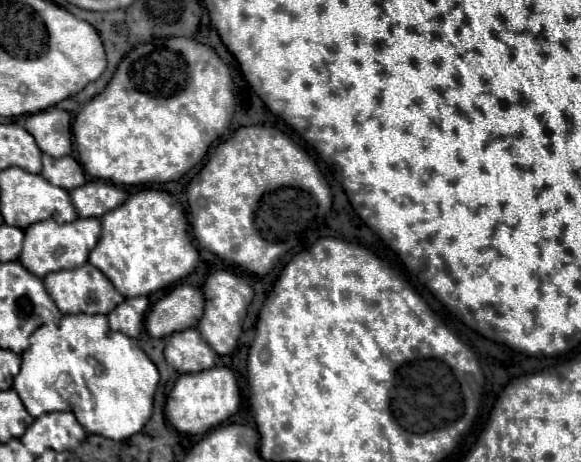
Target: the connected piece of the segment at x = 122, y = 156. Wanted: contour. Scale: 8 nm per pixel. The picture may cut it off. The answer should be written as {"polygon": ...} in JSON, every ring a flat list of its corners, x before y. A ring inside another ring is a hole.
{"polygon":[[165,37,139,45,123,57,103,93,87,101,77,113,73,135,79,161,91,177,115,185,167,183,181,179,189,169,203,161,211,143,227,131,233,113,233,81,229,67,219,55,195,39]]}

